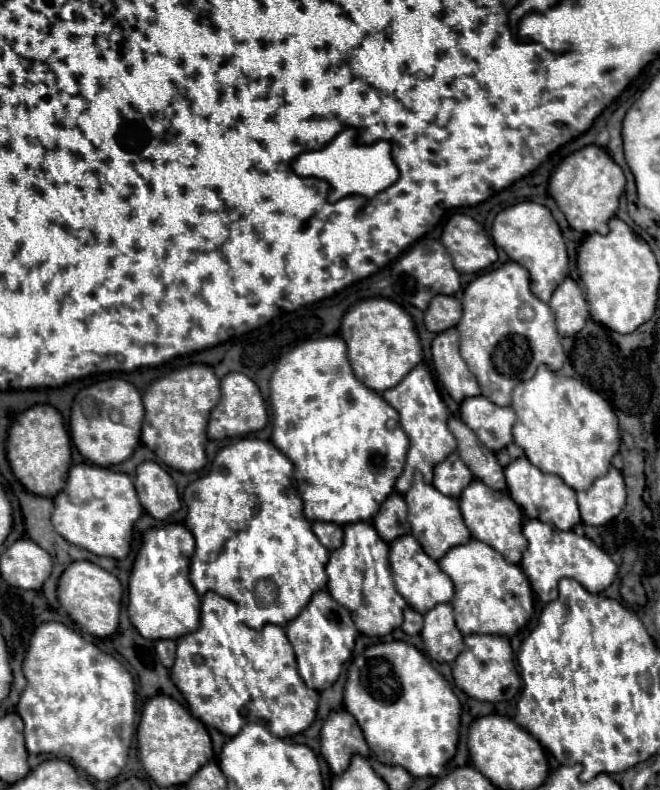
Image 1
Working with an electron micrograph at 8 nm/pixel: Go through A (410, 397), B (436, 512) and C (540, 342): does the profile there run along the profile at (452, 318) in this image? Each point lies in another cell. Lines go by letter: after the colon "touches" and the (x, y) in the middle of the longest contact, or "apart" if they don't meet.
A: apart
B: apart
C: touches (461, 311)

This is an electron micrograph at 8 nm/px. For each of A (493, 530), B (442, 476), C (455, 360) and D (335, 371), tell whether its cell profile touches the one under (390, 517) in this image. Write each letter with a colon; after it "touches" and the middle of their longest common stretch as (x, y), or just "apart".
A: apart
B: apart
C: apart
D: touches (380, 506)

